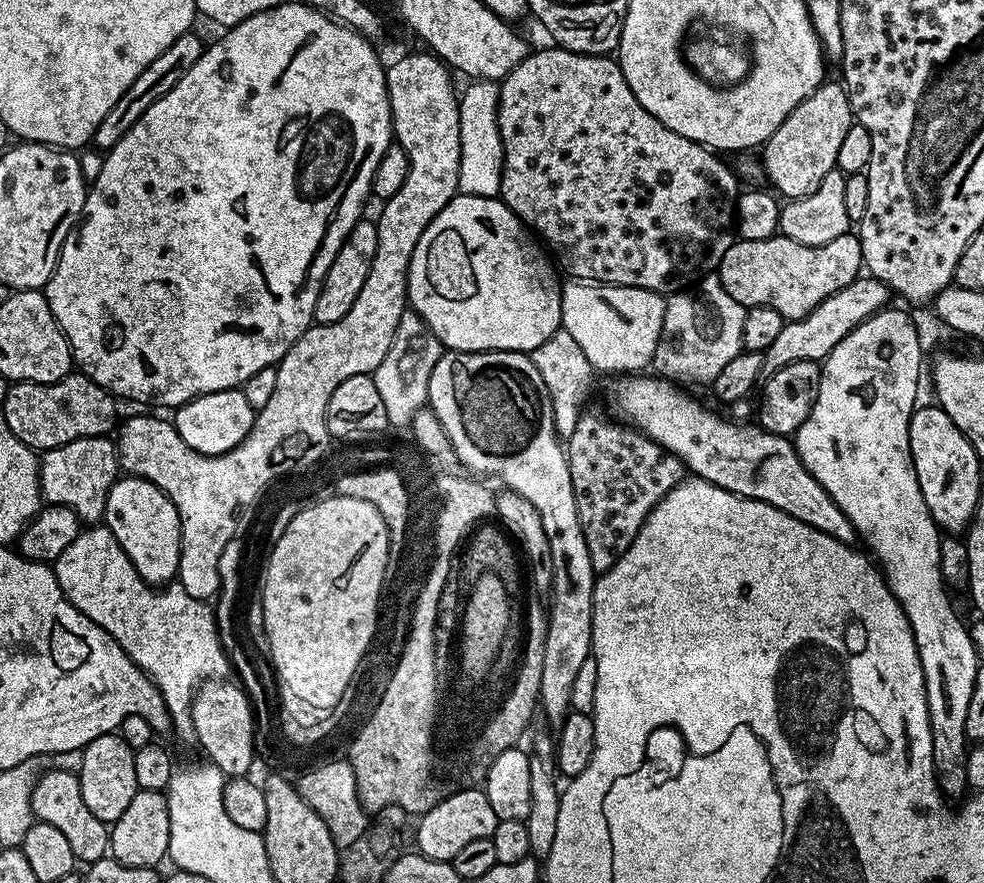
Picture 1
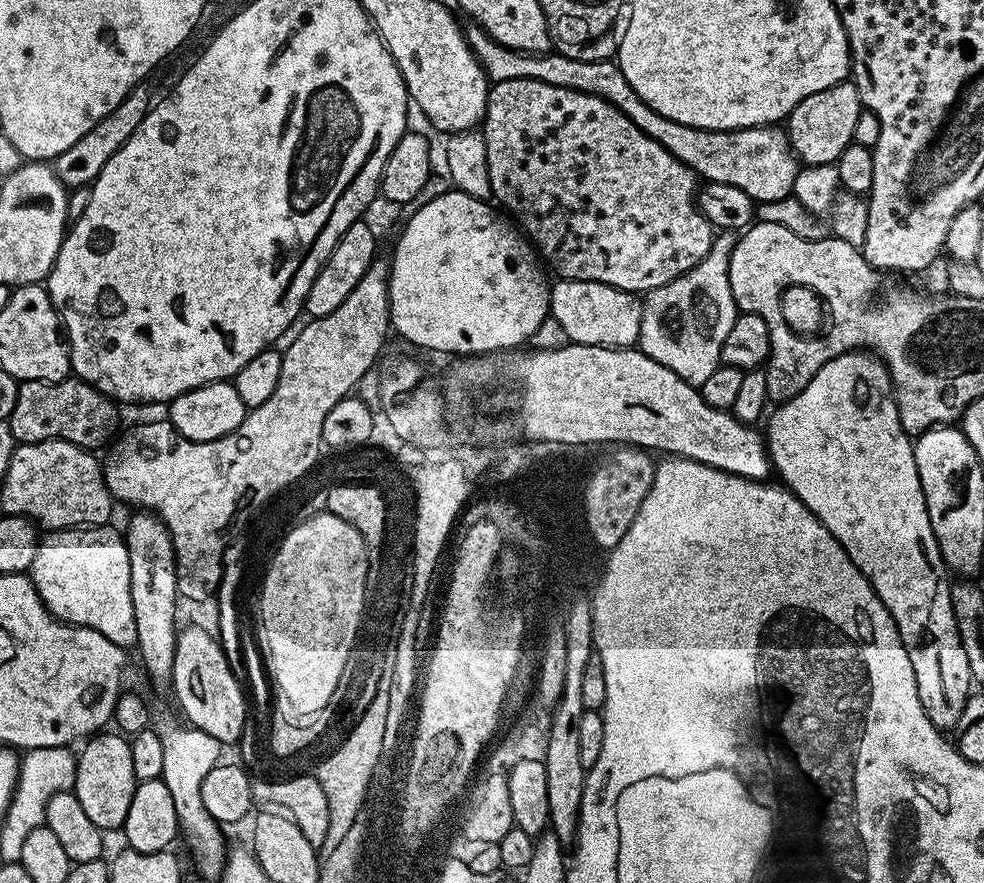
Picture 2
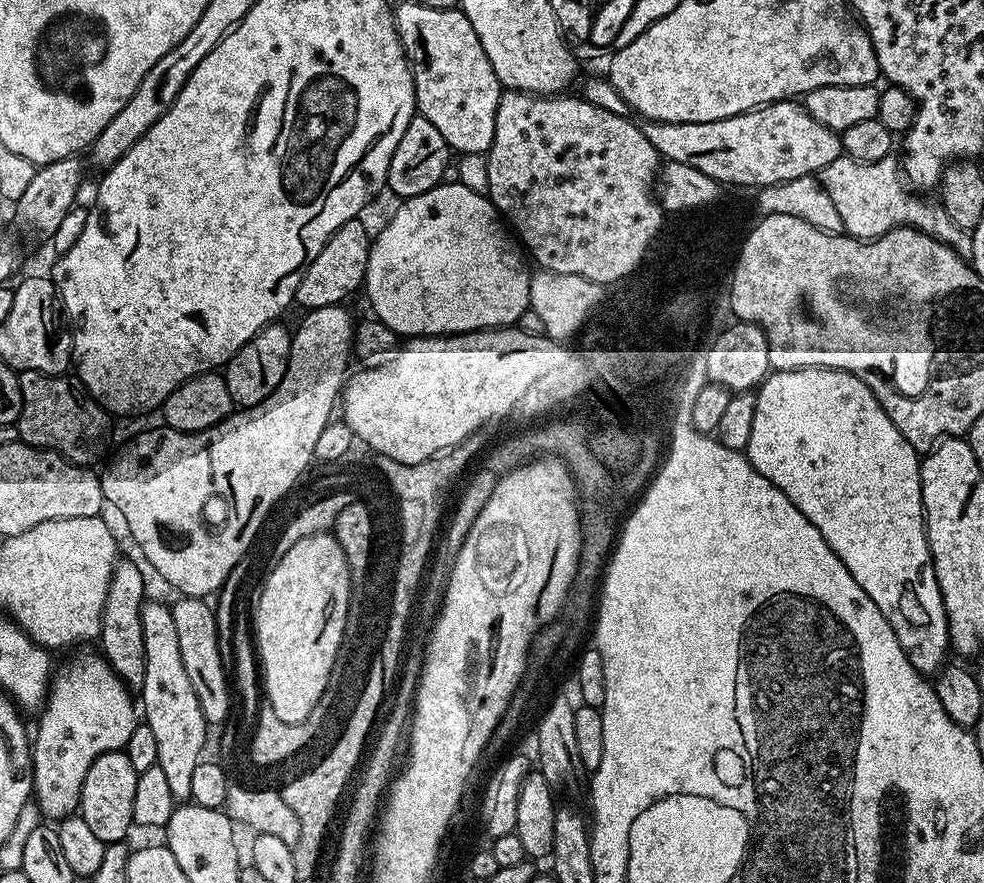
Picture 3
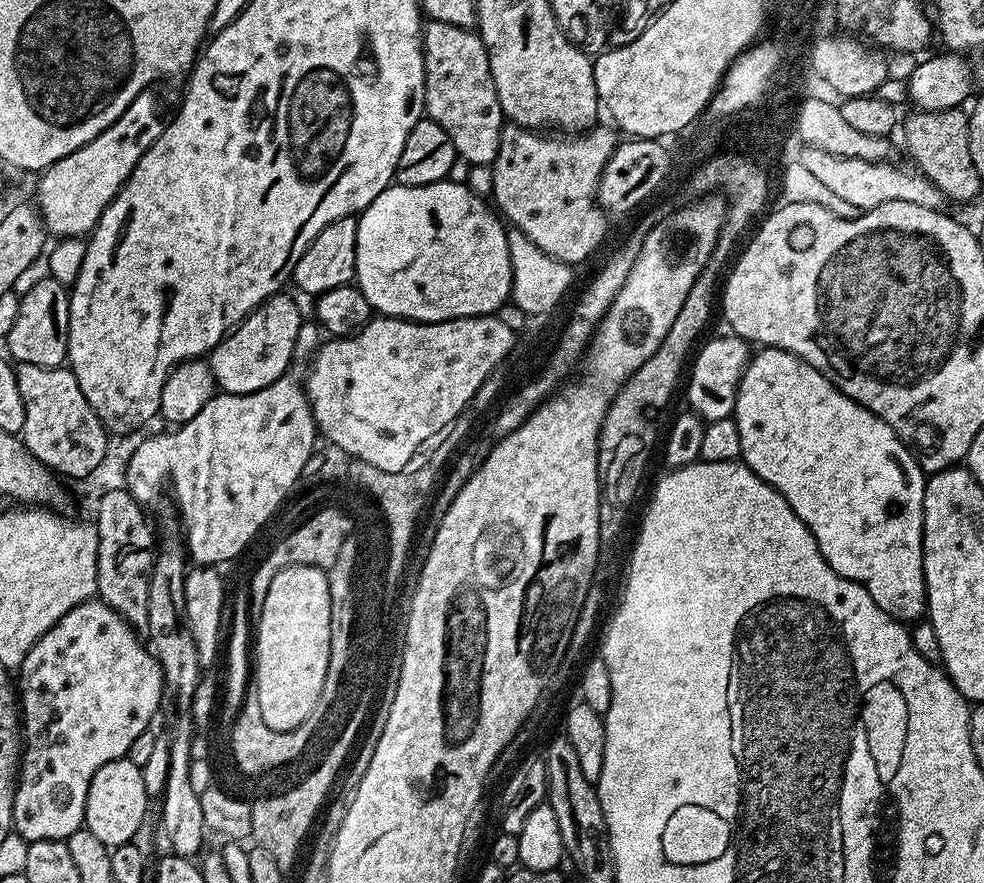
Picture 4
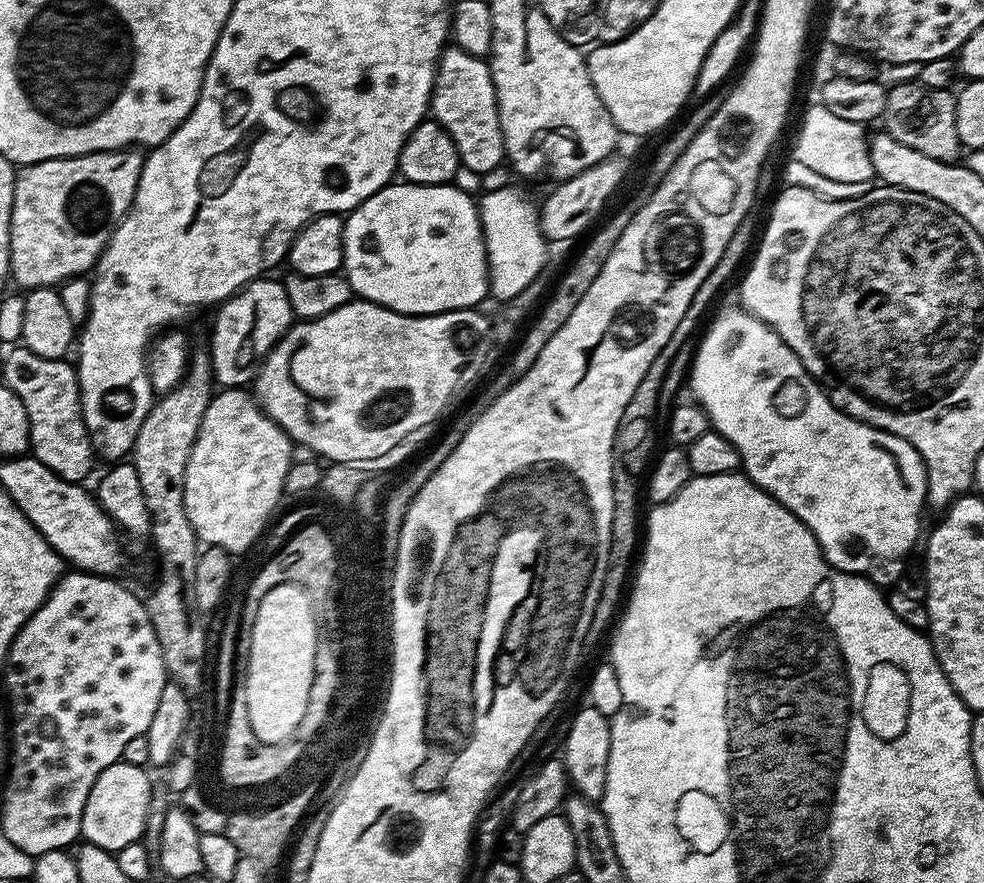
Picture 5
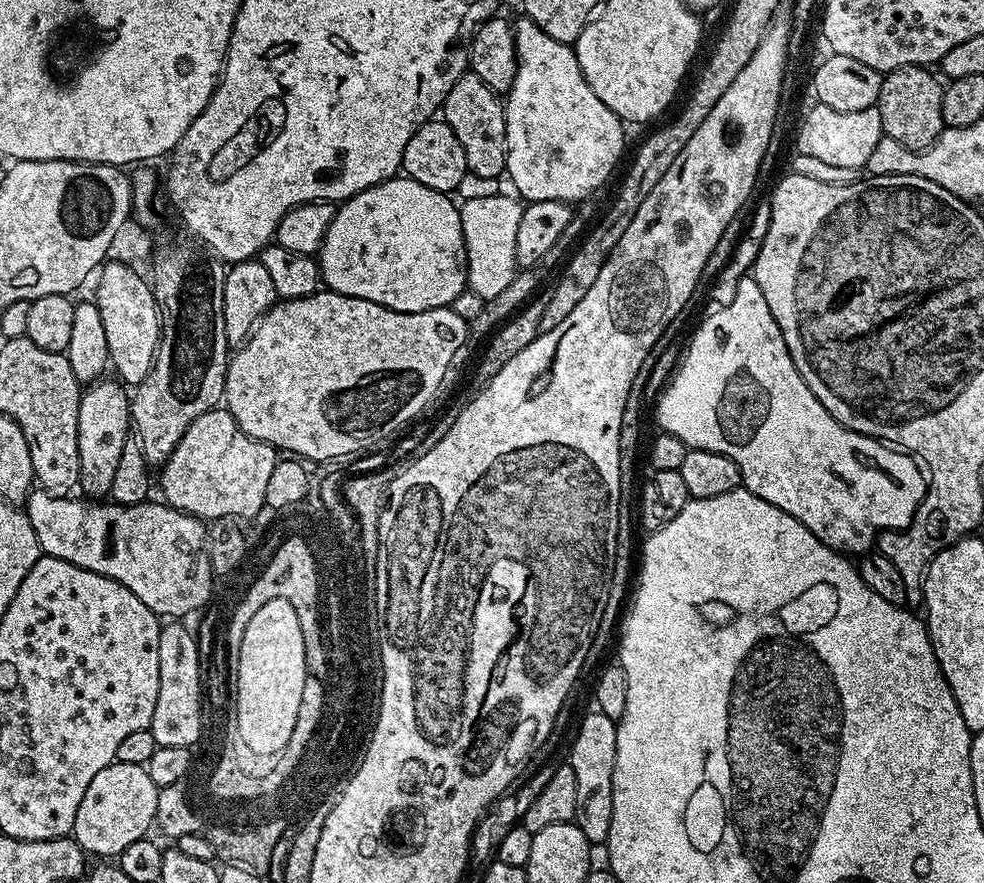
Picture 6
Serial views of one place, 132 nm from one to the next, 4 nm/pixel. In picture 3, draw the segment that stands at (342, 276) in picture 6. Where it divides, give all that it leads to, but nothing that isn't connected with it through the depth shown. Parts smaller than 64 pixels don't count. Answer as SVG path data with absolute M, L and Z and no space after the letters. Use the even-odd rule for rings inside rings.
M441 182L437 184L436 187L426 190L426 194L418 194L417 196L407 197L407 199L405 199L401 204L404 205L402 205L401 208L389 218L388 225L386 225L380 233L375 233L372 241L372 249L370 250L370 258L368 259L368 265L366 266L363 287L366 289L366 292L368 288L368 300L372 303L373 310L376 311L373 312L375 319L381 320L390 328L390 330L396 332L396 335L400 338L415 338L418 336L461 336L463 332L482 332L485 328L506 328L509 326L516 326L519 319L522 318L523 312L530 308L530 282L532 281L532 272L530 271L530 267L528 268L529 261L526 259L521 245L514 239L513 233L506 227L505 221L502 219L500 213L496 211L495 206L492 205L492 202L488 199L487 195L482 192L470 190L458 182L454 184L446 184Z

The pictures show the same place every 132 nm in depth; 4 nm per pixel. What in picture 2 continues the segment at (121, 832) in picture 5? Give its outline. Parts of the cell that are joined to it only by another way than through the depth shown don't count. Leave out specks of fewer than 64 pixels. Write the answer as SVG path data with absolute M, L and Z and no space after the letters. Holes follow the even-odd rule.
M104 730L99 734L93 735L83 745L85 748L79 749L76 758L76 787L74 791L78 802L82 802L82 810L86 810L86 814L89 816L90 822L94 822L94 826L98 826L102 830L109 830L108 828L120 830L123 829L126 822L126 810L130 810L130 798L134 798L134 790L138 781L134 774L134 765L128 740L115 731L112 731L113 733L108 731Z

